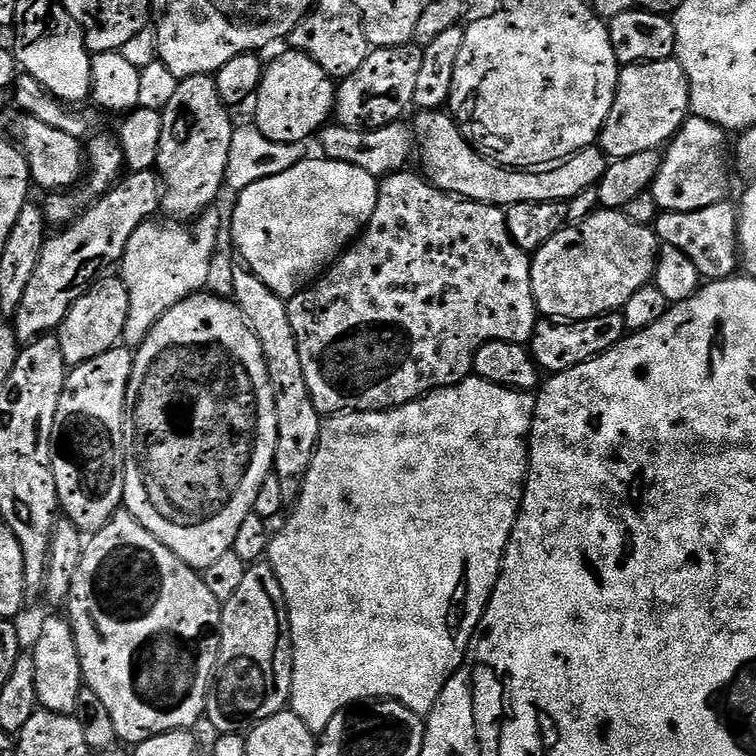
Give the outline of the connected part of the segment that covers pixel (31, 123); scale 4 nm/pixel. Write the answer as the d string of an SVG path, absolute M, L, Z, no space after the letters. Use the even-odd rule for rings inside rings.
M12 110L8 116L7 135L13 144L24 153L30 180L33 185L45 188L45 193L60 194L72 187L80 180L80 171L86 168L86 152L81 141L70 134L62 133L53 126L46 126L38 118L28 116L19 110Z

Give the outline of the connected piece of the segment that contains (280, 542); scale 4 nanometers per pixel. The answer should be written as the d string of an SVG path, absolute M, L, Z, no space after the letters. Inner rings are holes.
M475 374L468 377L460 384L449 388L438 388L435 392L427 393L420 399L403 404L397 408L386 408L383 412L341 412L332 414L323 421L320 430L320 441L316 447L314 458L310 462L310 470L306 474L306 482L300 491L300 497L291 505L287 513L288 521L280 528L280 533L273 535L268 541L266 553L267 563L272 565L274 574L278 574L278 586L282 586L284 605L288 611L288 634L292 637L292 699L290 710L306 722L306 726L313 734L319 734L326 730L330 718L338 714L343 708L350 708L353 704L367 702L369 700L396 700L402 706L414 710L420 717L427 717L432 707L438 702L446 682L463 665L465 655L468 651L468 643L476 633L478 622L486 610L488 600L492 596L494 586L500 577L500 567L504 561L504 551L512 537L512 531L516 525L516 516L520 512L520 503L524 497L524 482L528 479L528 438L532 434L532 415L536 409L535 395L526 392L515 392L513 388L494 386L494 382L486 382L482 377Z

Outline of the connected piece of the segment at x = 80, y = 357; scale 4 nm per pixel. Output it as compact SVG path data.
M100 278L89 287L78 302L66 314L58 329L58 339L64 363L75 366L82 362L90 362L90 358L98 358L98 354L106 354L111 348L121 343L128 313L128 291L123 280Z

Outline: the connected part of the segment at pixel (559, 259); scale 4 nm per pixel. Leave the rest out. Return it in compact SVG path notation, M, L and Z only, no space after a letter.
M596 210L581 224L569 223L532 256L532 285L537 313L558 320L589 320L604 312L620 312L642 286L653 283L661 243L649 226L630 222L623 210Z

